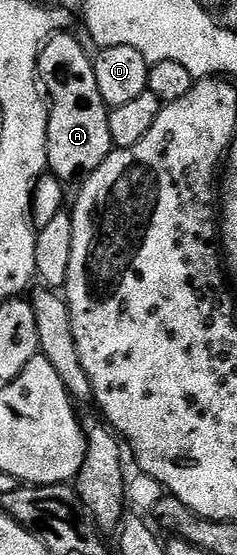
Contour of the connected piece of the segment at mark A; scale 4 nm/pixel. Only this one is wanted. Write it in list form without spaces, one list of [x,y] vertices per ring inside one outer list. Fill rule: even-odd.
[[[58,33],[41,44],[37,52],[35,75],[49,94],[45,121],[45,161],[57,179],[67,181],[88,173],[105,159],[113,147],[107,111],[95,85],[90,52],[81,48],[73,33]]]

